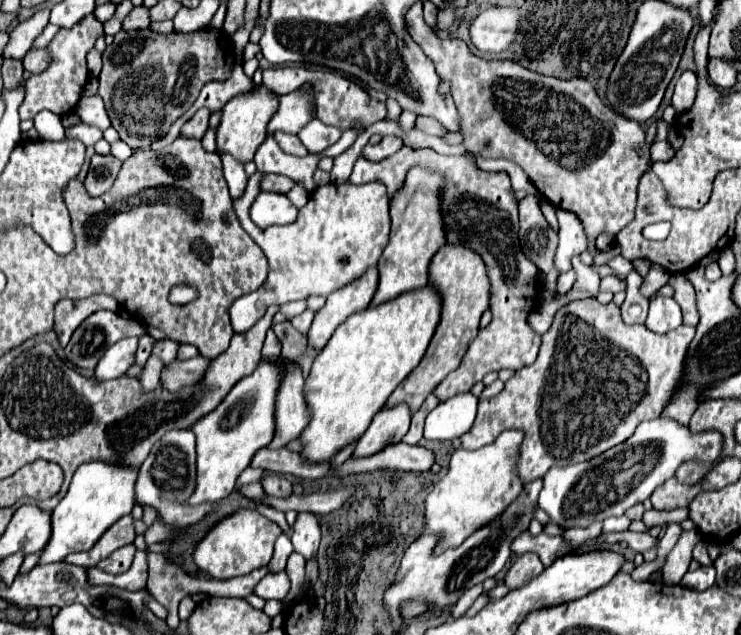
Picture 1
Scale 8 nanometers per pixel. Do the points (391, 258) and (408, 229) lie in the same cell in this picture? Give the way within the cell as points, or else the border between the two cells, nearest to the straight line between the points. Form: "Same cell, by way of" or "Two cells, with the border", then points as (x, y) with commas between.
Same cell, by way of (404, 246)

